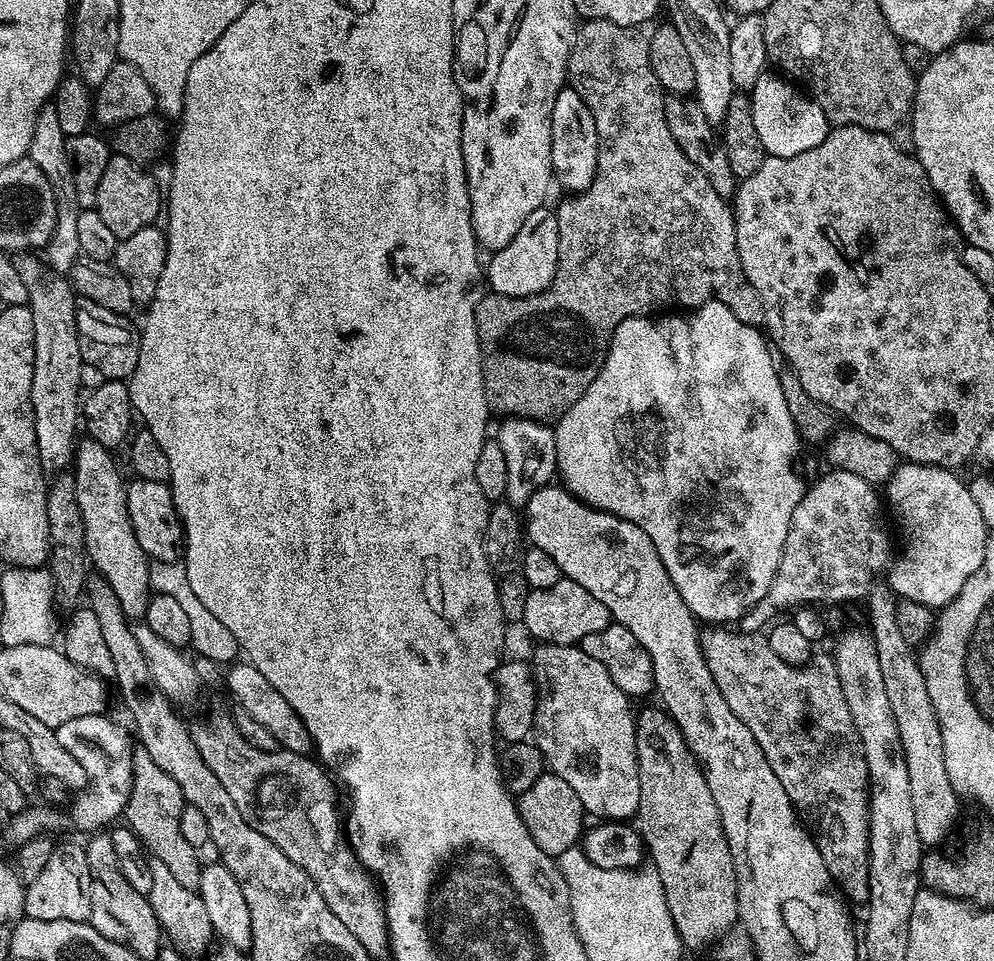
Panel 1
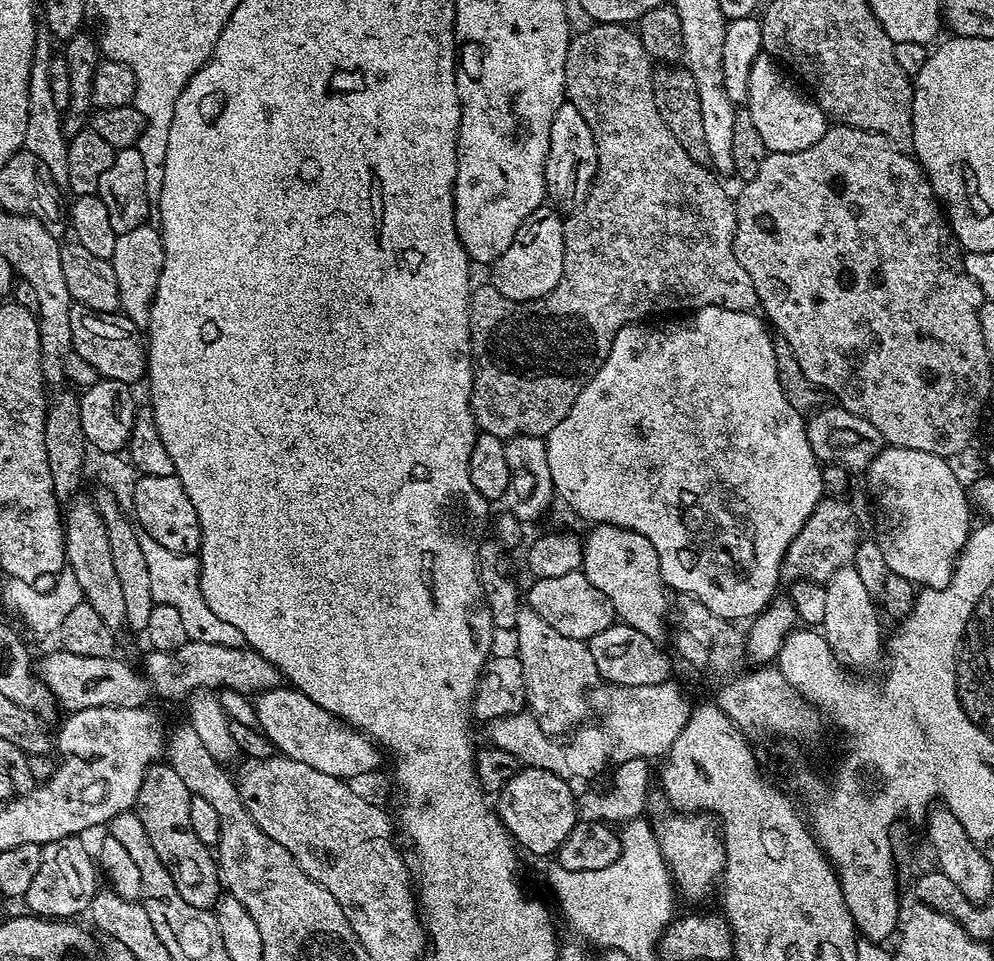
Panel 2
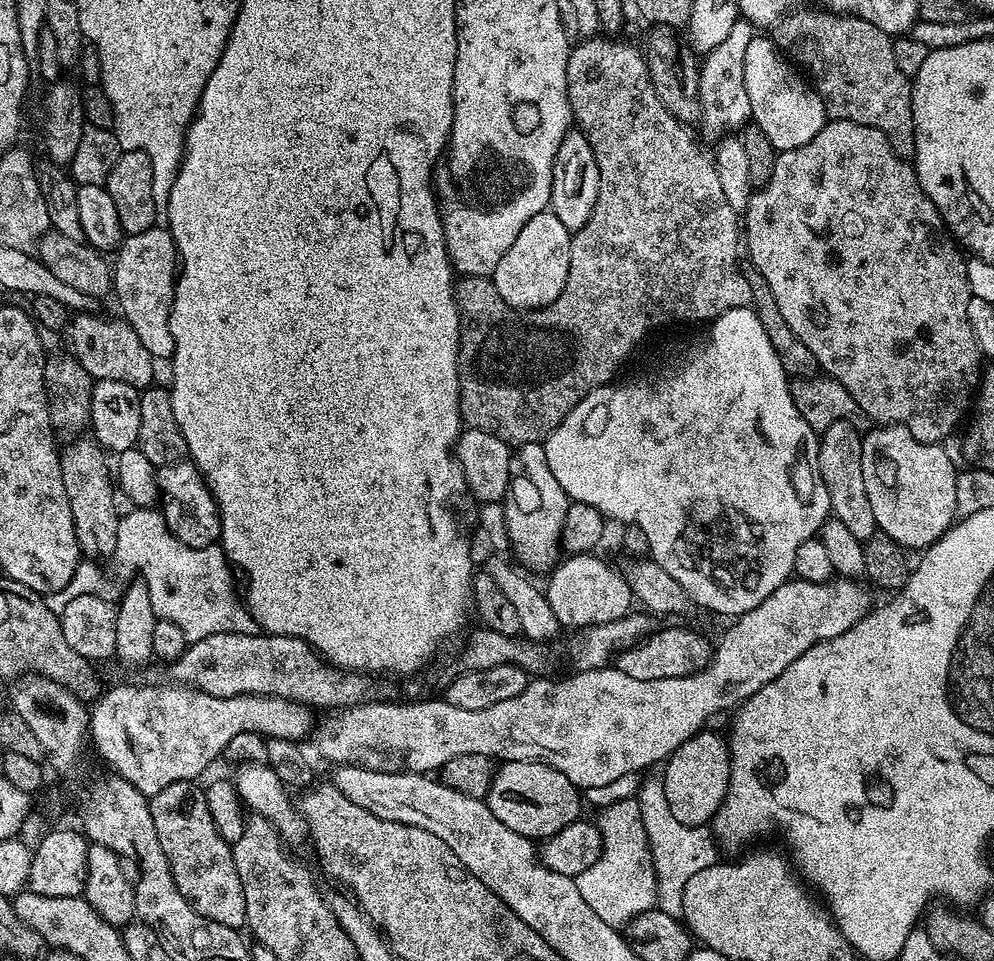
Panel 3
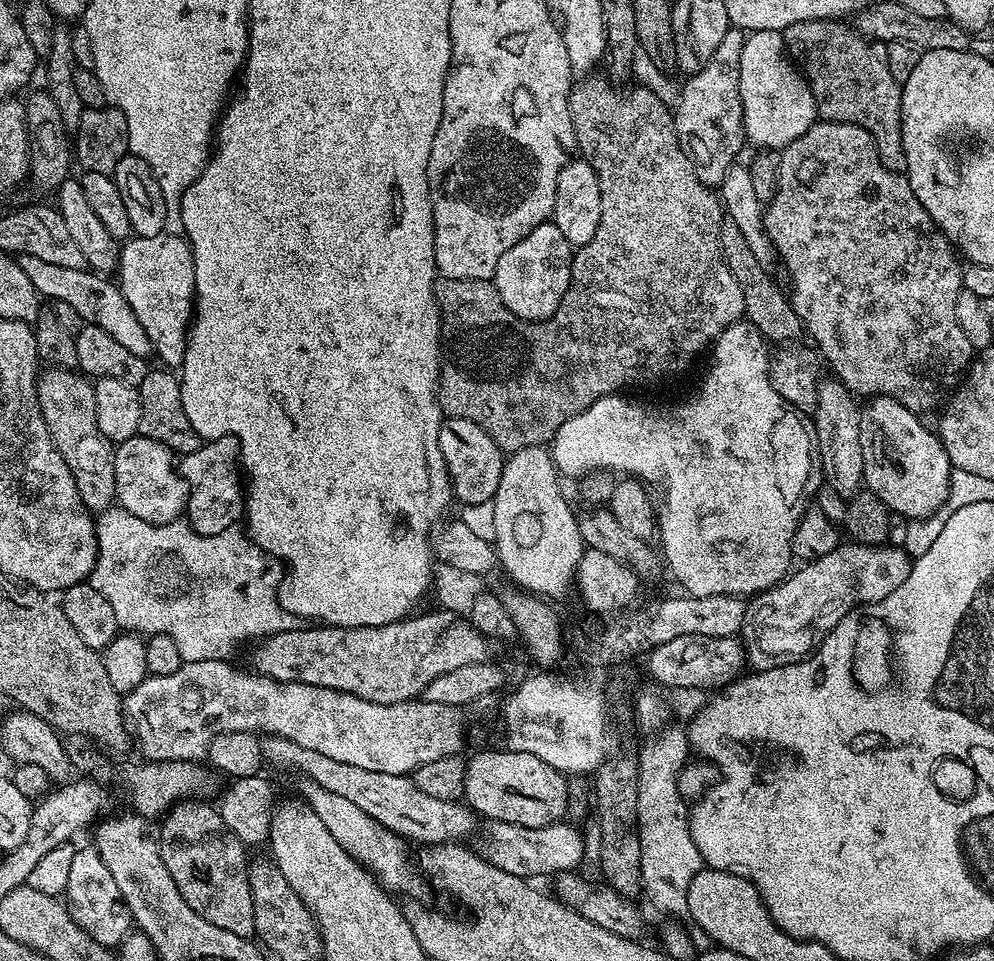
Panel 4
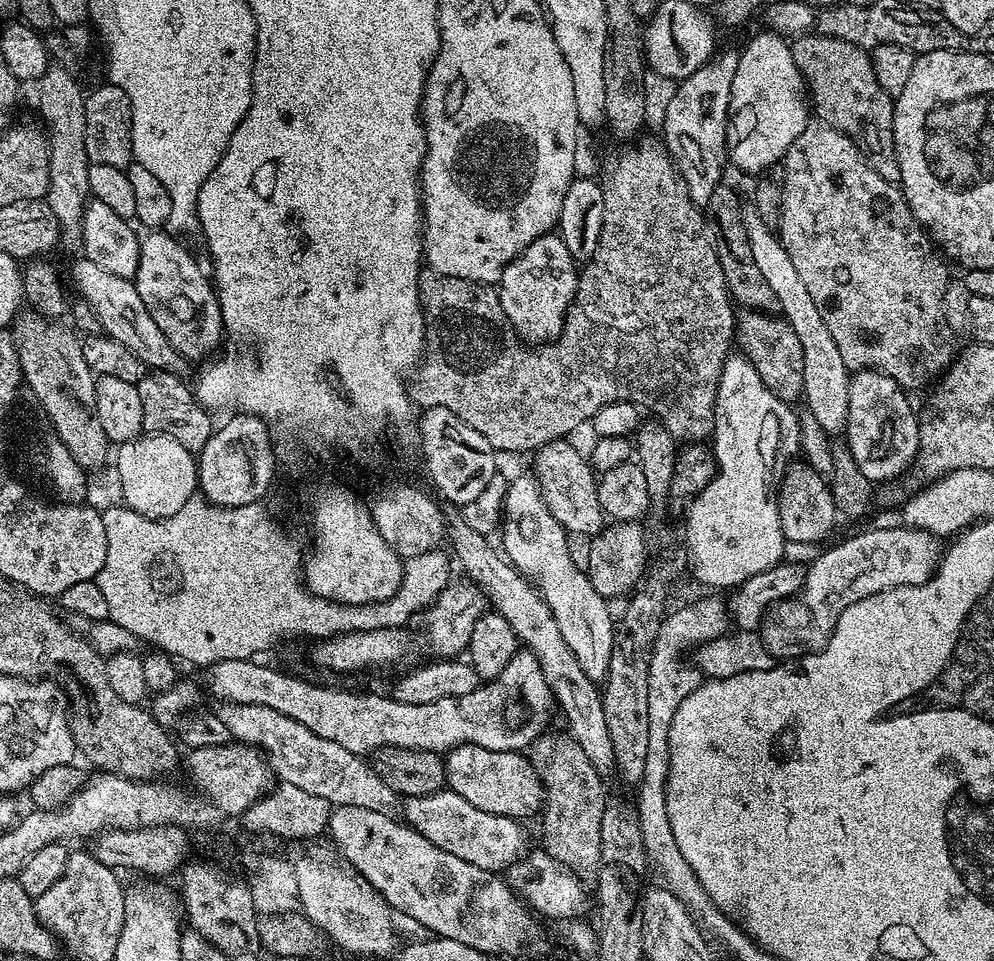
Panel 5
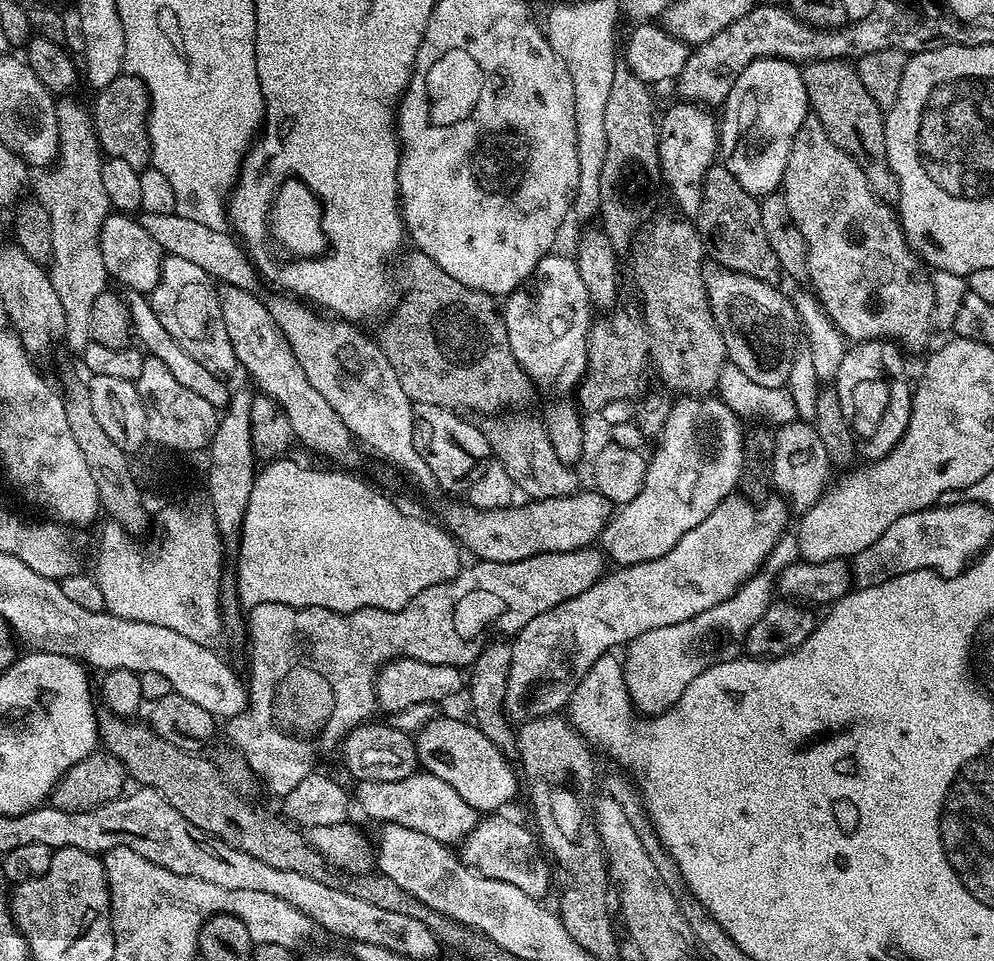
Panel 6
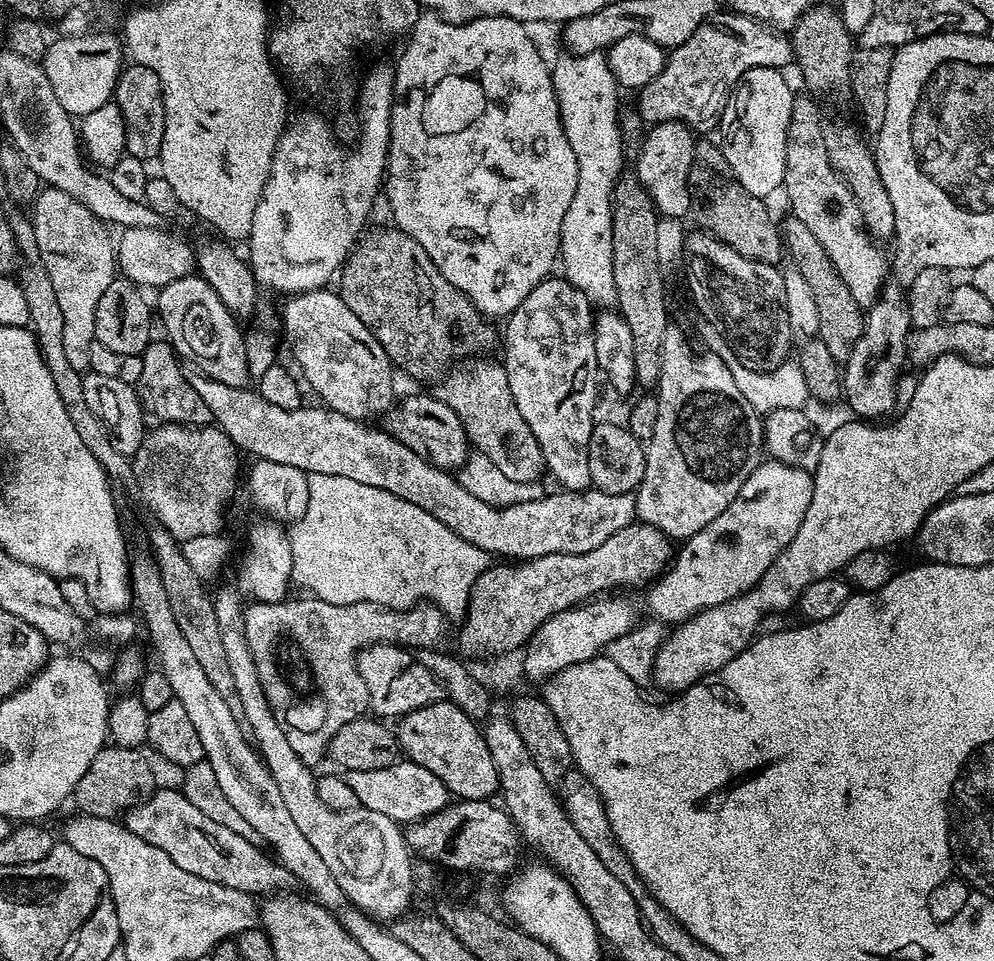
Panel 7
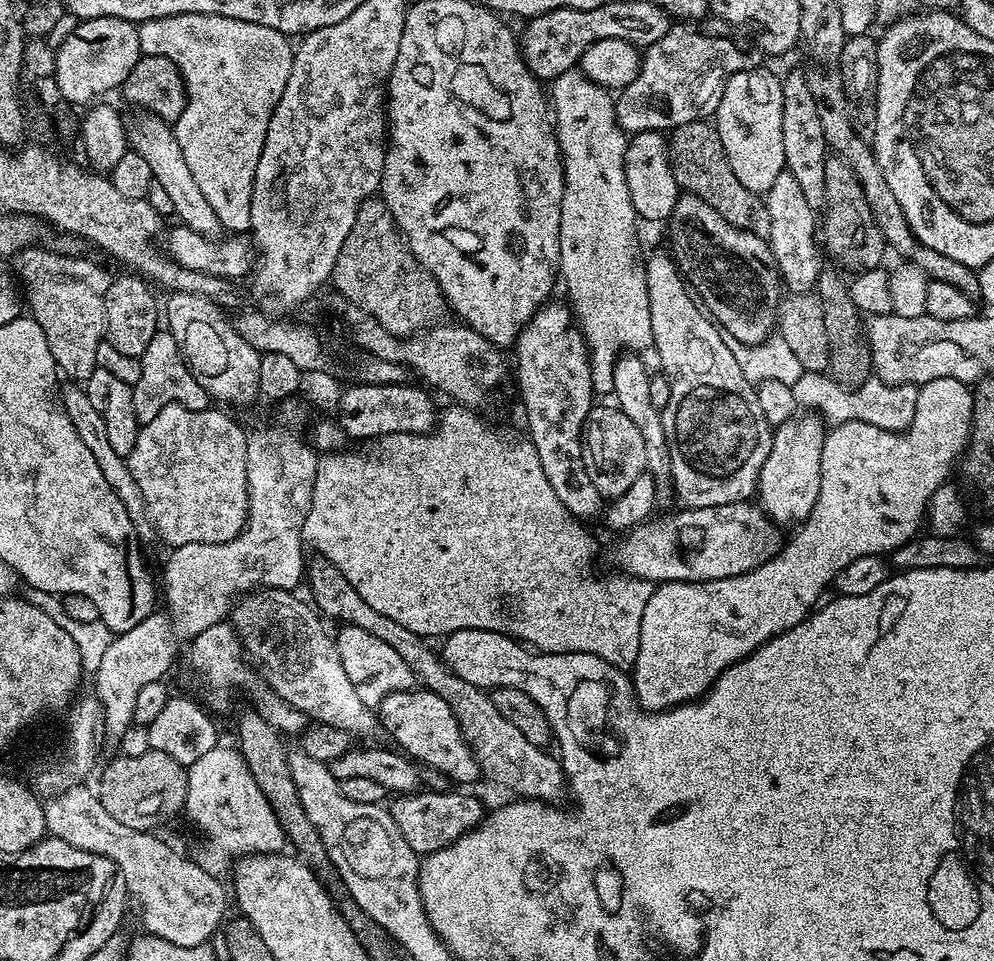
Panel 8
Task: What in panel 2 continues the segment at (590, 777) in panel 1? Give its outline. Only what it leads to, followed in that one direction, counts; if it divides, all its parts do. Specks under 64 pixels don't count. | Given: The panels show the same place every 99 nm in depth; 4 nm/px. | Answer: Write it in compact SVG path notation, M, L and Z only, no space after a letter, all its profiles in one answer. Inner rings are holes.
M527 606L521 607L518 614L515 636L514 654L522 662L527 707L548 736L560 738L563 737L563 732L571 733L585 723L584 715L588 712L588 704L590 708L589 696L598 684L594 658L587 643L566 638L566 634L558 634L550 622L538 618L538 614L534 614L534 610Z

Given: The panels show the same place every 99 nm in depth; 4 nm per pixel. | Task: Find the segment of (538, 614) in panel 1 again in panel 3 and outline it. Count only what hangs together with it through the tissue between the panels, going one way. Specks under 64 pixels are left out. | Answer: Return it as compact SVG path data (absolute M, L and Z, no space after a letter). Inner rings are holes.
M585 554L583 556L569 555L568 560L561 559L556 567L551 569L547 577L548 588L546 584L546 595L550 602L550 610L554 610L554 618L560 623L561 629L579 630L598 626L604 622L614 622L618 618L627 616L634 608L634 597L627 579L620 576L604 560L599 560L599 555Z

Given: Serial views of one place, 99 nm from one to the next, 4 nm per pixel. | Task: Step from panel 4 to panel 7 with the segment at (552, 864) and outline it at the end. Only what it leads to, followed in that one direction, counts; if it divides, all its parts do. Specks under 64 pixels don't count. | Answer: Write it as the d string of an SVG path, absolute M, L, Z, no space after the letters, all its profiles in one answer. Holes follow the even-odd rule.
M407 758L397 759L395 764L382 766L380 770L347 770L342 778L346 786L358 794L361 808L384 814L400 826L426 818L450 802L450 793L442 778L438 778L438 774L430 774L426 766L418 766Z

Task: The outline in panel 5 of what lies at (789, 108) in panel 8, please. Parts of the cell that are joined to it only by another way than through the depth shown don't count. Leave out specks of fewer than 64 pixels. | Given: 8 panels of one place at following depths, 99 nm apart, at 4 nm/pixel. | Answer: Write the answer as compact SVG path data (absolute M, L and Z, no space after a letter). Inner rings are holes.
M819 118L809 119L806 130L802 130L798 138L794 138L790 150L783 158L782 171L784 197L780 207L778 235L786 254L790 254L790 262L794 262L798 275L806 285L806 291L810 293L810 298L814 298L814 306L818 306L818 314L822 314L822 322L826 322L826 330L830 330L831 337L837 343L838 351L842 354L842 362L846 362L850 370L871 370L886 374L894 378L894 382L898 382L905 390L924 387L927 389L933 382L939 381L954 359L954 351L952 352L954 333L942 314L942 298L946 298L946 290L950 283L947 268L949 265L938 251L932 237L924 231L921 224L916 223L900 185L883 180L868 165L868 159L861 154L859 146L849 136Z

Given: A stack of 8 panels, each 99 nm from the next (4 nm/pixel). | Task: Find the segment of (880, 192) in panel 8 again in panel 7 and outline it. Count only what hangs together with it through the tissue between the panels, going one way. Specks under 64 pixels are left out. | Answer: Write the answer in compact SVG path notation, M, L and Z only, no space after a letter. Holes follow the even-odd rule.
M812 3L804 11L802 18L798 18L798 22L791 28L790 39L794 64L795 67L800 67L800 76L808 83L807 91L817 97L833 96L836 100L847 101L852 87L850 74L854 55L854 36L846 30L839 7L835 3Z

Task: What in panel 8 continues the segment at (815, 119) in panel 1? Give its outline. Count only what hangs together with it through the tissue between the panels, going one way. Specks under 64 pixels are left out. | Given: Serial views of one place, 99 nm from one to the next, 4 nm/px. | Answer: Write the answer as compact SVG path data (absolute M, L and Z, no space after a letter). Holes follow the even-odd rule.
M751 68L734 74L726 82L722 102L714 117L714 125L722 146L728 155L738 182L746 190L768 194L785 171L782 144L782 90L781 77L771 76L760 68Z

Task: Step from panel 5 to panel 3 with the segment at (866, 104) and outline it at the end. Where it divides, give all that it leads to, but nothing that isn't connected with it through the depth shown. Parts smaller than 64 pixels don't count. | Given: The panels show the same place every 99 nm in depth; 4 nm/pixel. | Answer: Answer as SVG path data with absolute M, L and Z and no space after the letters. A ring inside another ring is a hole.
M805 6L778 21L774 26L774 39L776 47L785 57L810 77L816 92L822 98L828 120L845 120L858 122L862 126L874 126L874 130L882 130L882 134L886 134L898 158L911 161L915 157L916 127L912 117L912 81L906 74L902 74L902 70L898 70L898 62L894 62L893 37L857 16Z

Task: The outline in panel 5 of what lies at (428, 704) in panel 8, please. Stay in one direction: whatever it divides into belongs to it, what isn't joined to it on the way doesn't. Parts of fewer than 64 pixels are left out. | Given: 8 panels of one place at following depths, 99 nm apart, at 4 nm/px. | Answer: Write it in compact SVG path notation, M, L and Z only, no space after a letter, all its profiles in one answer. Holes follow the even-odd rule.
M460 744L449 748L443 761L447 787L462 794L470 806L478 806L478 810L486 810L486 814L513 818L525 818L541 811L544 787L531 759L523 751L503 752L477 744Z

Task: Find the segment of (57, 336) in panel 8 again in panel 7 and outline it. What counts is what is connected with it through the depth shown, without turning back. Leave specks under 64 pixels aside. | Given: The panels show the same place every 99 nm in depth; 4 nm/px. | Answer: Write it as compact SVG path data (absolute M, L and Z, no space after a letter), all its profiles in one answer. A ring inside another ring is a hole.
M45 187L34 201L36 213L31 213L37 232L45 270L53 283L63 319L63 345L70 366L84 370L90 362L90 346L96 340L94 334L94 310L98 310L98 298L102 298L106 286L117 279L118 267L113 237L108 237L109 225L99 220L78 198L57 188Z

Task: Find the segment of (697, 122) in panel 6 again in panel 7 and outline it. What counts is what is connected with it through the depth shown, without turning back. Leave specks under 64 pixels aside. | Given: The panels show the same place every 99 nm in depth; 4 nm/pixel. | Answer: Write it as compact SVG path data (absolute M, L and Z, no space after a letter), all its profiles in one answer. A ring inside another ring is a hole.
M662 122L653 124L643 133L644 141L640 144L640 154L636 158L634 175L650 194L657 213L664 216L684 216L693 211L694 201L690 194L688 179L694 162L694 150L698 143L693 129L687 124L678 122ZM648 131L648 133L646 133Z

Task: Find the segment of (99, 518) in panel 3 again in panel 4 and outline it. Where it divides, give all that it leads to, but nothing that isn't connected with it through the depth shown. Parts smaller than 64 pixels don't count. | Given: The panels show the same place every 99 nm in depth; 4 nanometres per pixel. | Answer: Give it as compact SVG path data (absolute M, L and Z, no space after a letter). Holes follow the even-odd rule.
M48 366L39 373L36 389L40 409L54 446L58 446L62 458L66 458L66 466L70 466L70 474L74 474L74 486L78 486L82 502L93 514L108 511L117 499L114 445L105 438L102 430L98 430L96 390L93 381L71 368Z

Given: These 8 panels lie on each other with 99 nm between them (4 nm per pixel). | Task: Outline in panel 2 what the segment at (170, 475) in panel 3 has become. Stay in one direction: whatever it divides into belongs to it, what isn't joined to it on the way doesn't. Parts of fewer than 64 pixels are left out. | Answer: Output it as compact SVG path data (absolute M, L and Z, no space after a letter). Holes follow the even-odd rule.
M141 475L134 486L134 500L131 506L134 520L143 535L154 538L158 546L174 550L178 556L190 556L200 551L200 522L193 503L186 496L186 490L179 478L174 476Z

